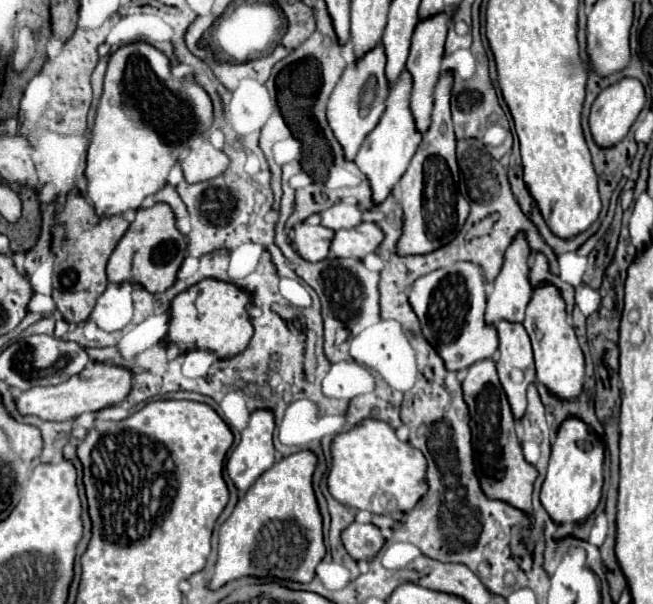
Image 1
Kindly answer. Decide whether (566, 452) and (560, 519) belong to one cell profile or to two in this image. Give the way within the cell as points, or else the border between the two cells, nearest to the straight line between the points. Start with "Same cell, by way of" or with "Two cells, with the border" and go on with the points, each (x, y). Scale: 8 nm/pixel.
Same cell, by way of (574, 453)

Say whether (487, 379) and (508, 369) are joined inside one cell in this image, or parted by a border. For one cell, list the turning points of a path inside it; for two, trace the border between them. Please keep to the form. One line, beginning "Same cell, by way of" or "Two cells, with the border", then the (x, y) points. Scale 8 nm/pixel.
Two cells, with the border (495, 358), (495, 365), (497, 368), (499, 381), (501, 382), (505, 395), (509, 400), (509, 405), (511, 406), (513, 417), (518, 422)

